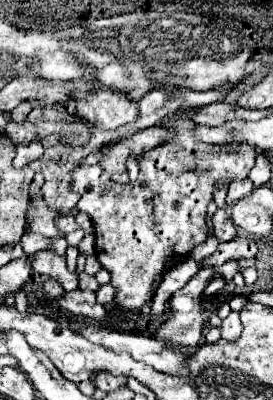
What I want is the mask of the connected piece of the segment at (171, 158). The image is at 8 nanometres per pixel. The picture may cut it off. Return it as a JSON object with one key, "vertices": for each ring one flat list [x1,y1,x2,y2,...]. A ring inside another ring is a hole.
{"vertices":[[189,110,161,120,161,124,171,128,173,142,141,156,141,172,135,182,111,182,97,164,77,166,71,174,69,188,81,196,77,210,89,214,95,226,97,258,111,272,111,284,117,288,113,304,127,310,149,302,153,280,179,260,185,260,207,238,205,214,217,184,247,178,257,158,257,152,249,144,239,144,241,152,227,152,221,146,195,142,195,122,179,118,183,112]]}

